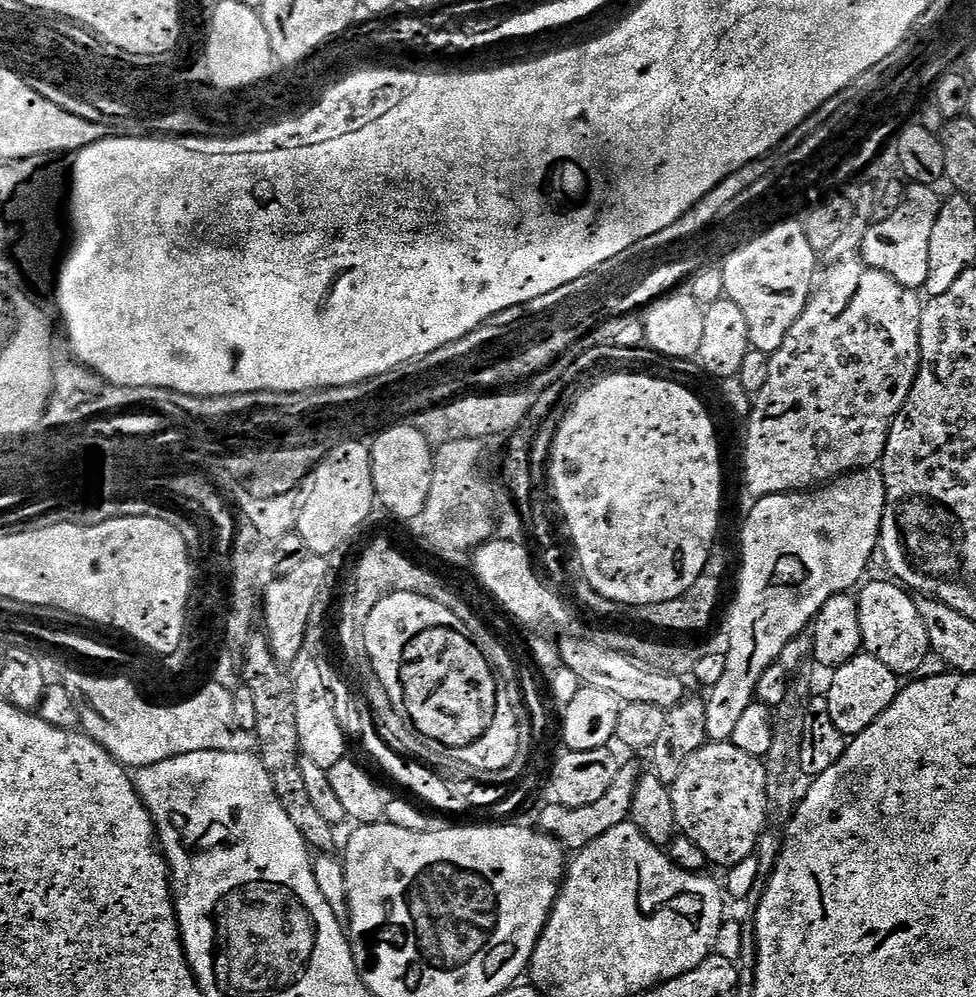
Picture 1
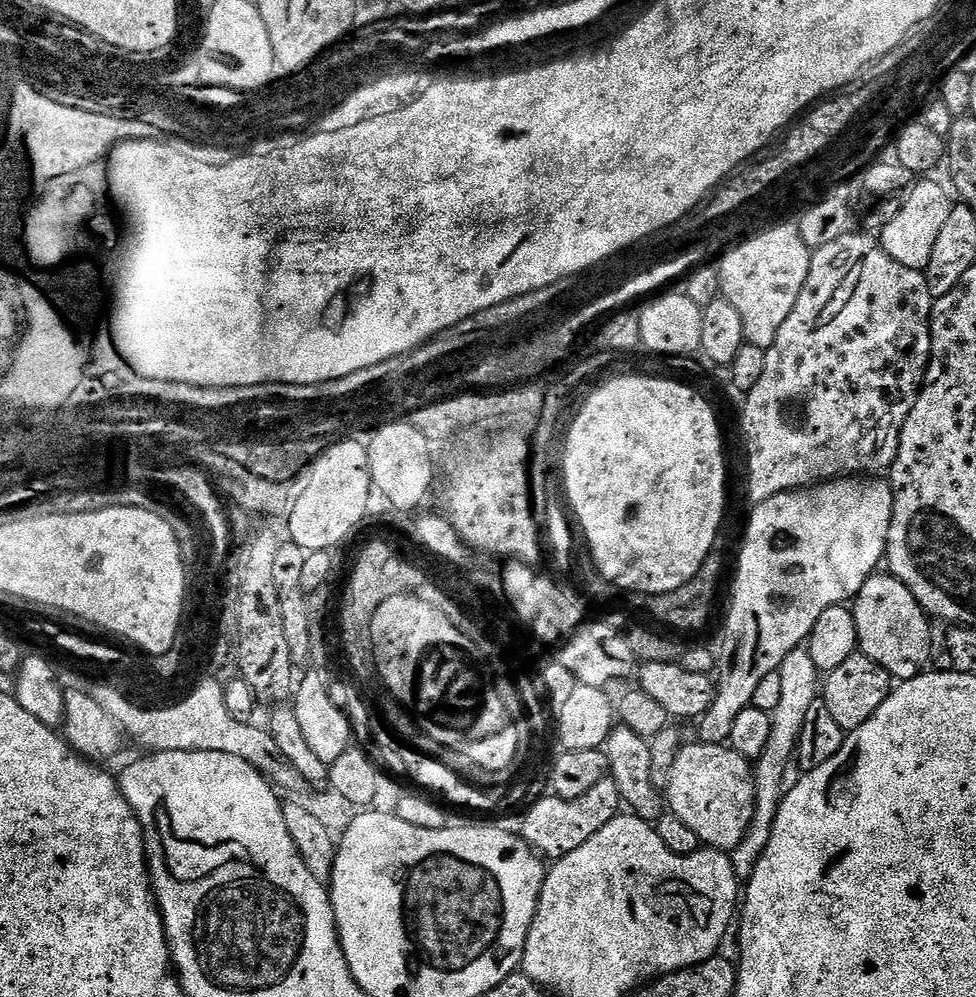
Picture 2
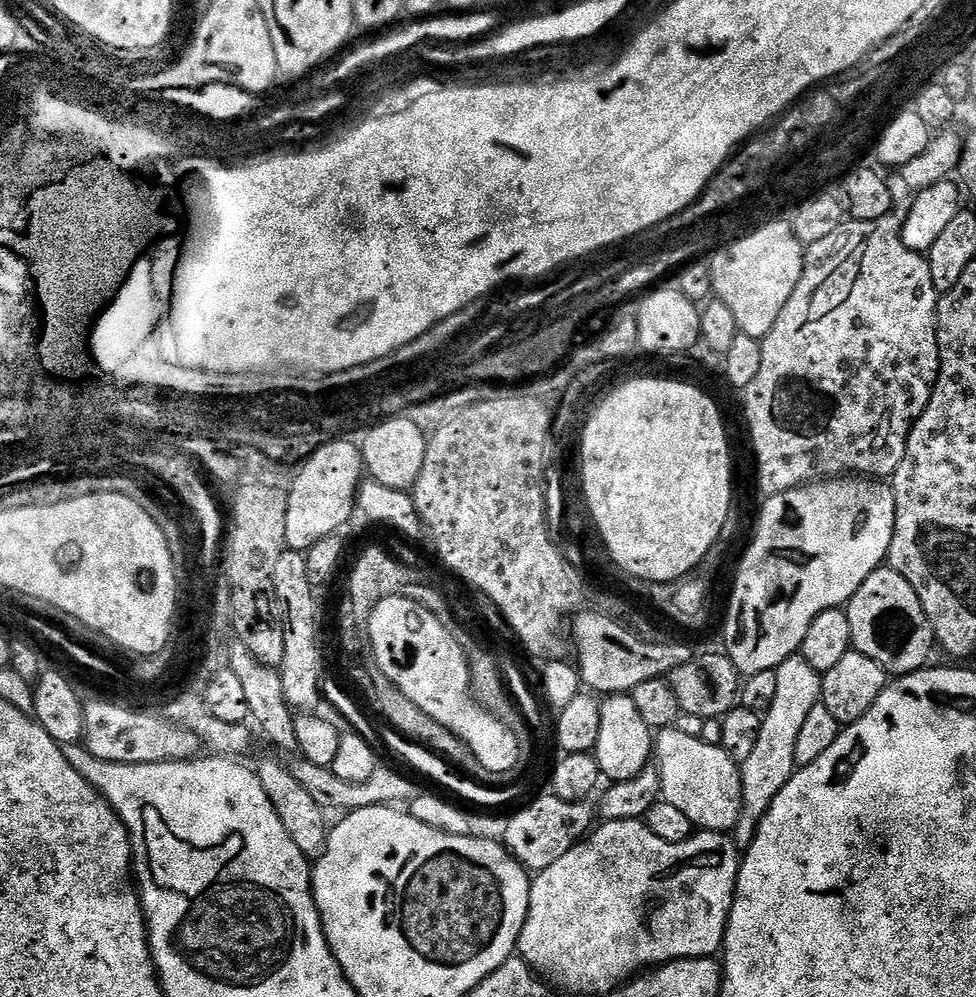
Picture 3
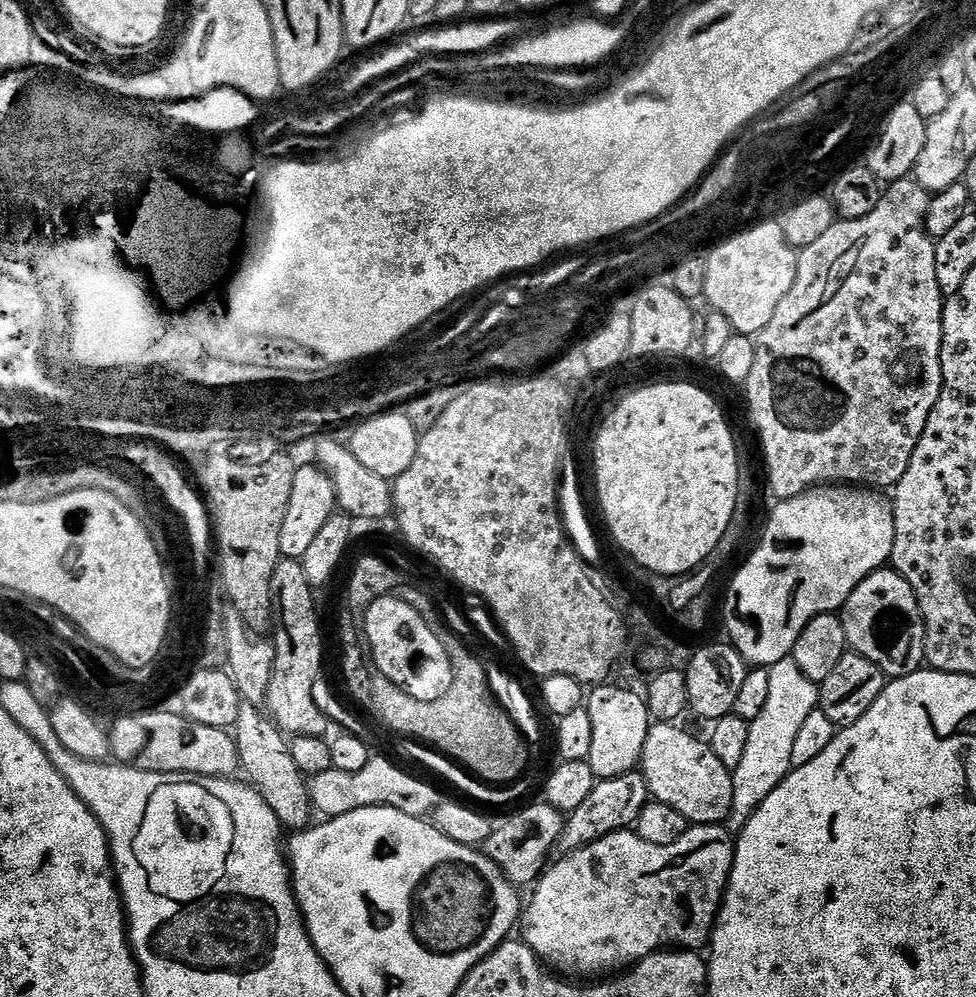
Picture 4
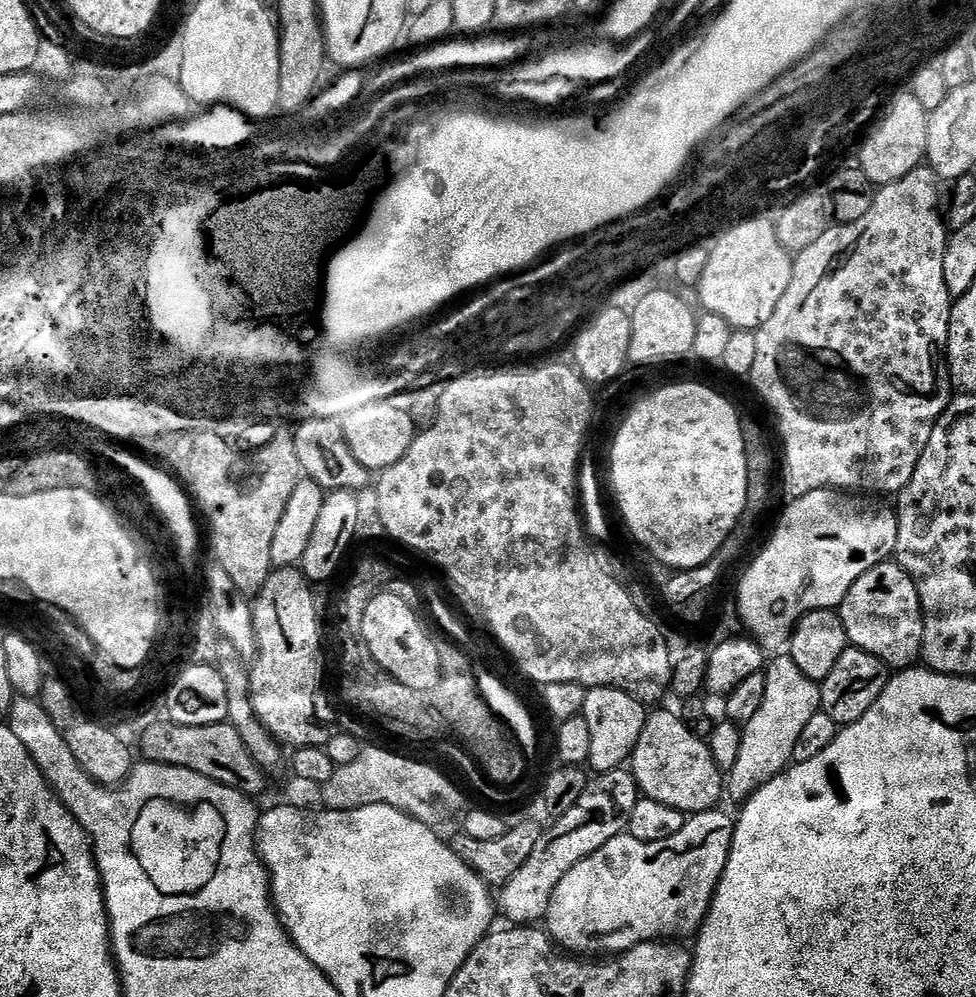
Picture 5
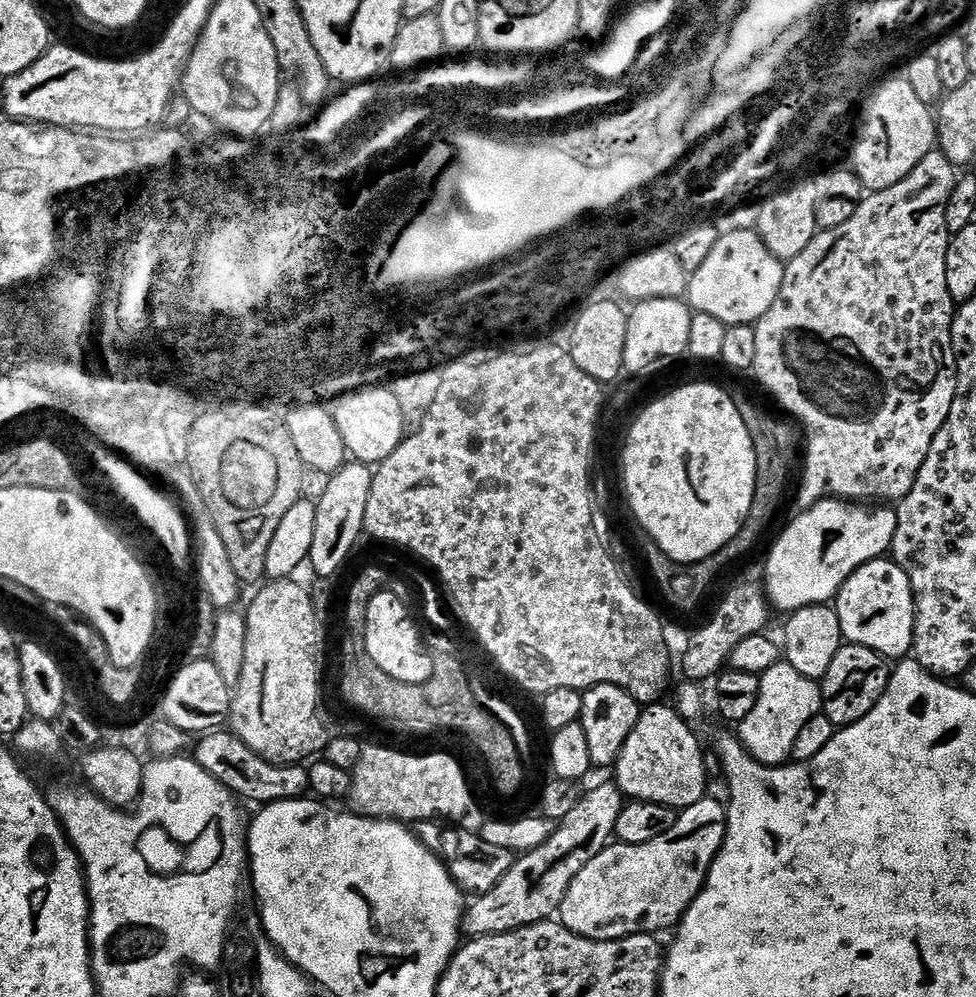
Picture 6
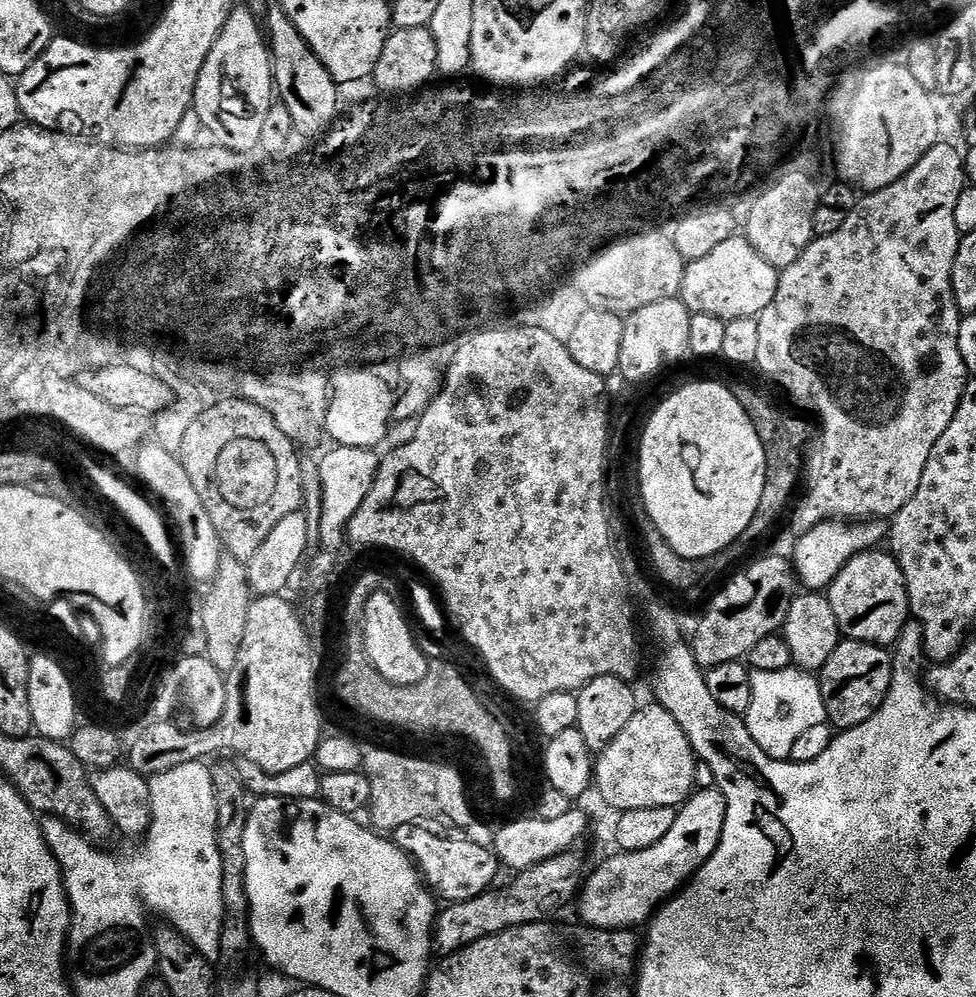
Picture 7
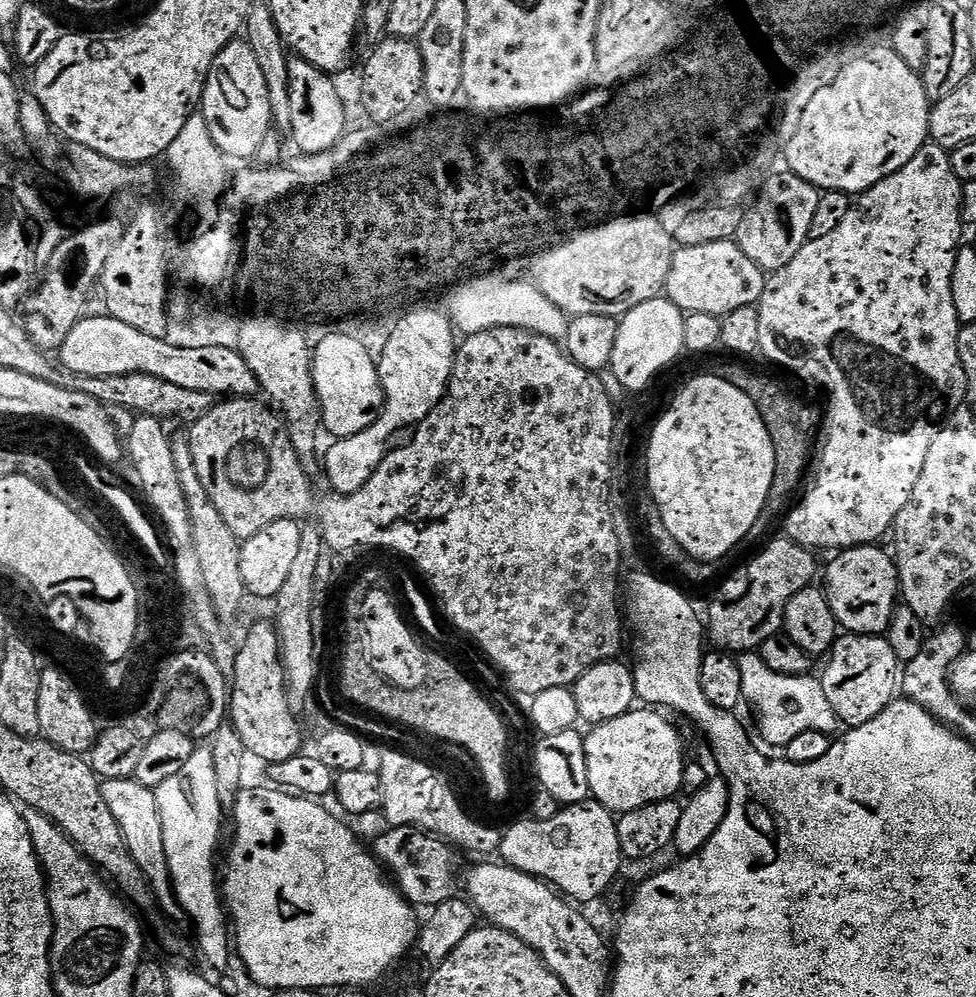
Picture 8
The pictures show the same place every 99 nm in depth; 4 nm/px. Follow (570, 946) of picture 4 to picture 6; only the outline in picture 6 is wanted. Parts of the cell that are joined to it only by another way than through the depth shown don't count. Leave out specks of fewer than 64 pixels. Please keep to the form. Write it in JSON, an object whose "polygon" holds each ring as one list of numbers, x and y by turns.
{"polygon":[[711,798,694,802,694,806,683,809,677,815,674,827,666,830,662,838,641,844,609,843,596,857,590,859,570,882,566,898,558,913,560,923,574,934,591,940,617,940,639,932,660,934,663,928,675,929,688,913,689,906,698,898,708,880,708,870,716,861,728,829,728,810]]}

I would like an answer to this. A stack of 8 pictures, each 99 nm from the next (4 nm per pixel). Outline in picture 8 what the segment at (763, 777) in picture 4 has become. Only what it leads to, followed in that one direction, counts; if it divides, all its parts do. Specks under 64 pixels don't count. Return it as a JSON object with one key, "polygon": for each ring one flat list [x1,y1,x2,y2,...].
{"polygon":[[759,651,746,652,739,657,742,670,742,690,744,700,752,703,756,711,756,720,760,723,760,736,776,750,783,749,798,734,805,730,835,733,838,721,830,702,826,702,826,690,822,690,819,679,815,675,787,676,774,674,760,660]]}

